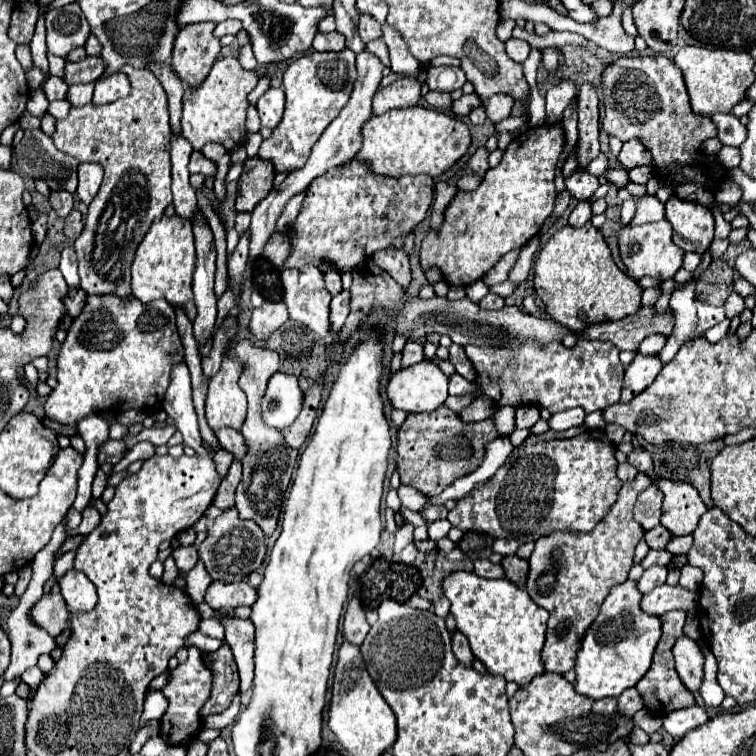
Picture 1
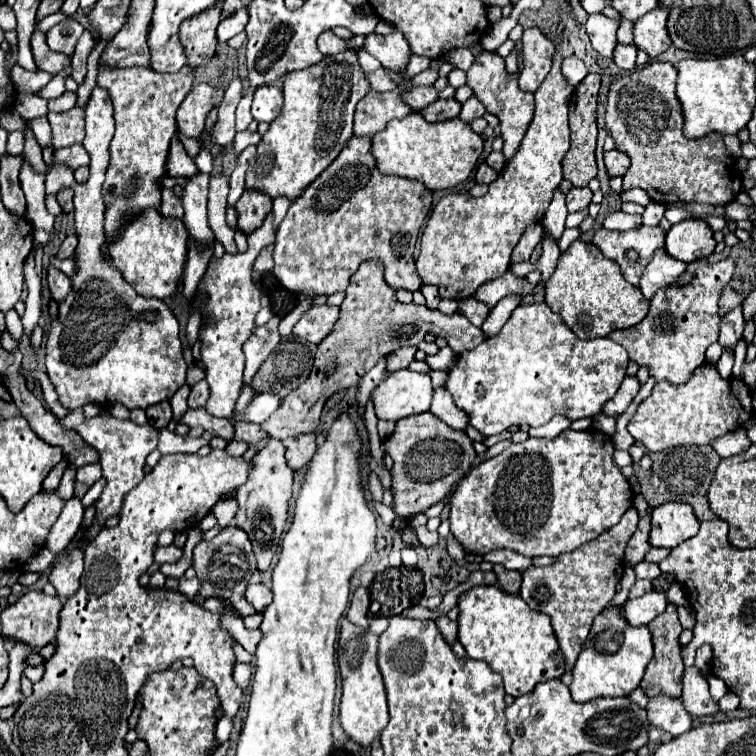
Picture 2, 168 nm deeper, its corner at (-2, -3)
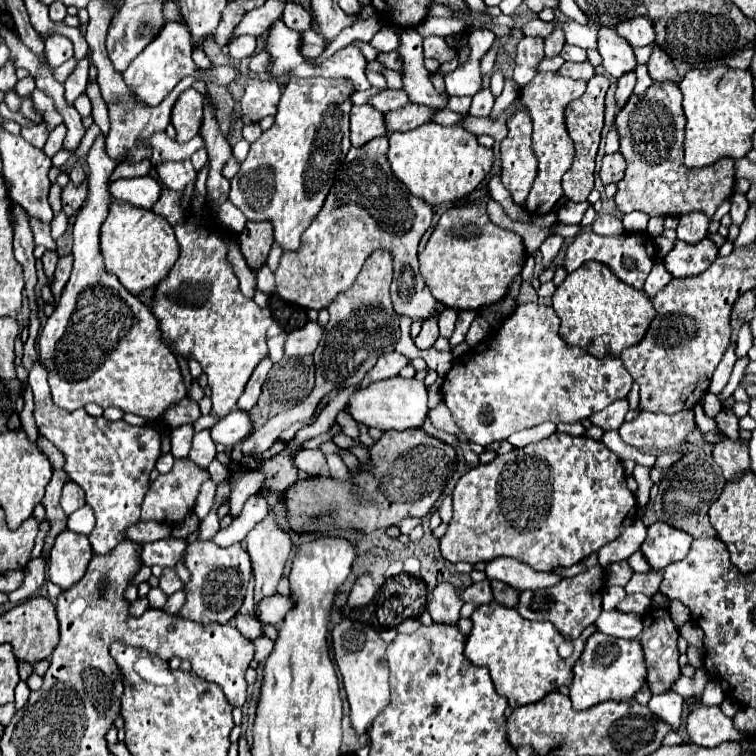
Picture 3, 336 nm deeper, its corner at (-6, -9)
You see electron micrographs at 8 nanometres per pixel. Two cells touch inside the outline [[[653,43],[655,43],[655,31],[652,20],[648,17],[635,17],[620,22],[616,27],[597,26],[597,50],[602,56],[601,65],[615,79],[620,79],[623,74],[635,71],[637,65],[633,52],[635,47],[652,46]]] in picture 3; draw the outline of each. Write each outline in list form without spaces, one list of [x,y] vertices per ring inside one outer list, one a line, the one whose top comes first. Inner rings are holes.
[[[635,17],[620,22],[615,29],[616,33],[625,38],[629,46],[634,48],[652,46],[655,43],[654,26],[652,20],[648,19],[648,17]]]
[[[597,26],[597,50],[602,56],[602,67],[616,79],[635,71],[634,47],[616,33],[615,27]]]

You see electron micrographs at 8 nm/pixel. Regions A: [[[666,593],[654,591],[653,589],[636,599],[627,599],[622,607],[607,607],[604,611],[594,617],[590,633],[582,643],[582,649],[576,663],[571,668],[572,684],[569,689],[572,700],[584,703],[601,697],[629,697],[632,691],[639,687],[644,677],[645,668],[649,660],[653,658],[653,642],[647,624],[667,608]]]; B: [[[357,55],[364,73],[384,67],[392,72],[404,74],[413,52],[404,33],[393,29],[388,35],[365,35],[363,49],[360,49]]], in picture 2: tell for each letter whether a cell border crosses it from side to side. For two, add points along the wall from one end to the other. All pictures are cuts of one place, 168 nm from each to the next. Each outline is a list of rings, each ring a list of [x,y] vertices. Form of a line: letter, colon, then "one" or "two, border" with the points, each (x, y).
A: two, border (622, 607), (621, 614), (623, 619), (630, 626), (646, 625)
B: two, border (362, 49), (373, 55), (381, 66)

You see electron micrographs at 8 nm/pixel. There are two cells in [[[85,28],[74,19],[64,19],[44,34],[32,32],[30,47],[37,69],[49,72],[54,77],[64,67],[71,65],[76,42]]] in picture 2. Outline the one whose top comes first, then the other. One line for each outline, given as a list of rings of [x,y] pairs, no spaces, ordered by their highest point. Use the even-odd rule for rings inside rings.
[[[64,19],[45,33],[46,42],[50,50],[71,57],[83,32],[85,28],[74,19]]]
[[[34,29],[32,32],[30,47],[37,69],[49,72],[53,77],[64,67],[71,65],[71,57],[50,50],[46,42],[46,35],[40,30]]]

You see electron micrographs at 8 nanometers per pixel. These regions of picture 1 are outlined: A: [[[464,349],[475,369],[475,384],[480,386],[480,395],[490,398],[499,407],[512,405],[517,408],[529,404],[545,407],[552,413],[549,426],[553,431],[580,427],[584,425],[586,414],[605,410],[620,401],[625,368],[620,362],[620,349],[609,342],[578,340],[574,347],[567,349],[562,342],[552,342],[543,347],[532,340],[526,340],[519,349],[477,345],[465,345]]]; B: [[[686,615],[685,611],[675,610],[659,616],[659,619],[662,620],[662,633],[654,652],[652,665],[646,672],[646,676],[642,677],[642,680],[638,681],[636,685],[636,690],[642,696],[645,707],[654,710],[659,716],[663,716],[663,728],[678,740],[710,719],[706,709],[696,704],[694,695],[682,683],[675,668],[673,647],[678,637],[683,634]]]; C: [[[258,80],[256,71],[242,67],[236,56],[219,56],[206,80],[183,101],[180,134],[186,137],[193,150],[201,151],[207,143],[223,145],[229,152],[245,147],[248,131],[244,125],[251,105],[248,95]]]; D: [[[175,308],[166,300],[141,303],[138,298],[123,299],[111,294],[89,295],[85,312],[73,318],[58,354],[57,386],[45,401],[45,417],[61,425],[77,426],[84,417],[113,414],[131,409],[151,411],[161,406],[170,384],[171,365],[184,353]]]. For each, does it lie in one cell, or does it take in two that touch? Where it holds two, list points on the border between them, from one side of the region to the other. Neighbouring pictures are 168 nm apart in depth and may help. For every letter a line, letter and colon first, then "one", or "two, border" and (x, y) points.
A: two, border (586, 413), (579, 406), (574, 406), (552, 414)
B: two, border (696, 705), (693, 704), (673, 710), (663, 716)
C: one
D: one

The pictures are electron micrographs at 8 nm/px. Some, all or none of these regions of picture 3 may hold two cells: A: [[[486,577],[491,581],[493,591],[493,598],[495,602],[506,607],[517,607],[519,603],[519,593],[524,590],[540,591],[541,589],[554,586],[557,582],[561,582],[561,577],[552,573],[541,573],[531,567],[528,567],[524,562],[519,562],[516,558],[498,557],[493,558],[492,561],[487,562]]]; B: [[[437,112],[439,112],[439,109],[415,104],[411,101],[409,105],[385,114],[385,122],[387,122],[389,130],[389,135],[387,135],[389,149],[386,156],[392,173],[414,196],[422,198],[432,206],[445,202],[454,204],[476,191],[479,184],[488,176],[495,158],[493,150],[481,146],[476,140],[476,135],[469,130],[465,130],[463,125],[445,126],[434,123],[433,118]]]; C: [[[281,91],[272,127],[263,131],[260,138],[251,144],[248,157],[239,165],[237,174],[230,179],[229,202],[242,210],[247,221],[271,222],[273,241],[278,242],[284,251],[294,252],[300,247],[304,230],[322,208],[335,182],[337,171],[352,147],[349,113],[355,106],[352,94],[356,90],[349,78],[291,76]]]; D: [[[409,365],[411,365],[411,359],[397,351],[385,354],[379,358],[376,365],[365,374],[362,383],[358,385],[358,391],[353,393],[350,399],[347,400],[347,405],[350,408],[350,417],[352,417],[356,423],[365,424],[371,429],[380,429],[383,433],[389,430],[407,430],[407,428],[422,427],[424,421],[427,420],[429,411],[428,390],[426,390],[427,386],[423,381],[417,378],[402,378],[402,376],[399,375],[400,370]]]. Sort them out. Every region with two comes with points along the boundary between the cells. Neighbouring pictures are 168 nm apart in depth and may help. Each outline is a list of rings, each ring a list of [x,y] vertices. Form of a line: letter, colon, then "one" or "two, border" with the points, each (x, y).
A: two, border (491, 581), (493, 579), (501, 580), (519, 592)
B: two, border (432, 121), (427, 121), (405, 131), (397, 130), (389, 133)
C: one
D: two, border (398, 375), (372, 381), (358, 391)

